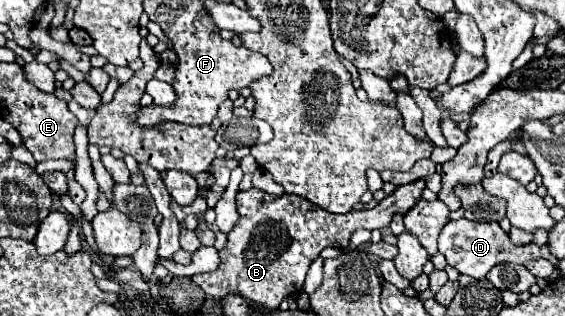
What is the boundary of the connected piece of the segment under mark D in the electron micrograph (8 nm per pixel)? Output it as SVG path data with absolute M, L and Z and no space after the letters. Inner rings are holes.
M464 217L456 219L456 221L448 221L444 225L444 229L440 231L440 237L438 237L438 249L446 257L448 265L452 265L458 273L470 275L474 279L484 279L488 275L488 271L498 263L526 265L526 261L530 261L530 259L538 259L538 257L548 255L546 247L538 247L534 243L528 243L522 247L512 245L508 235L500 229L500 225L496 221L478 223L478 221L468 221Z

